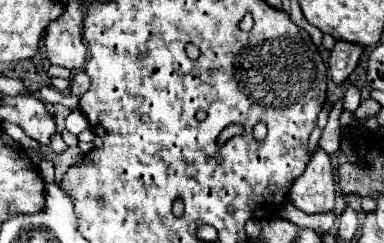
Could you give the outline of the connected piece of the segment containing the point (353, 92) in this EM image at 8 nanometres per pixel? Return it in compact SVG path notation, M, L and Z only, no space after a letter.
M351 85L345 93L345 103L343 103L343 109L349 109L349 111L355 111L357 105L361 103L361 91L357 85Z

